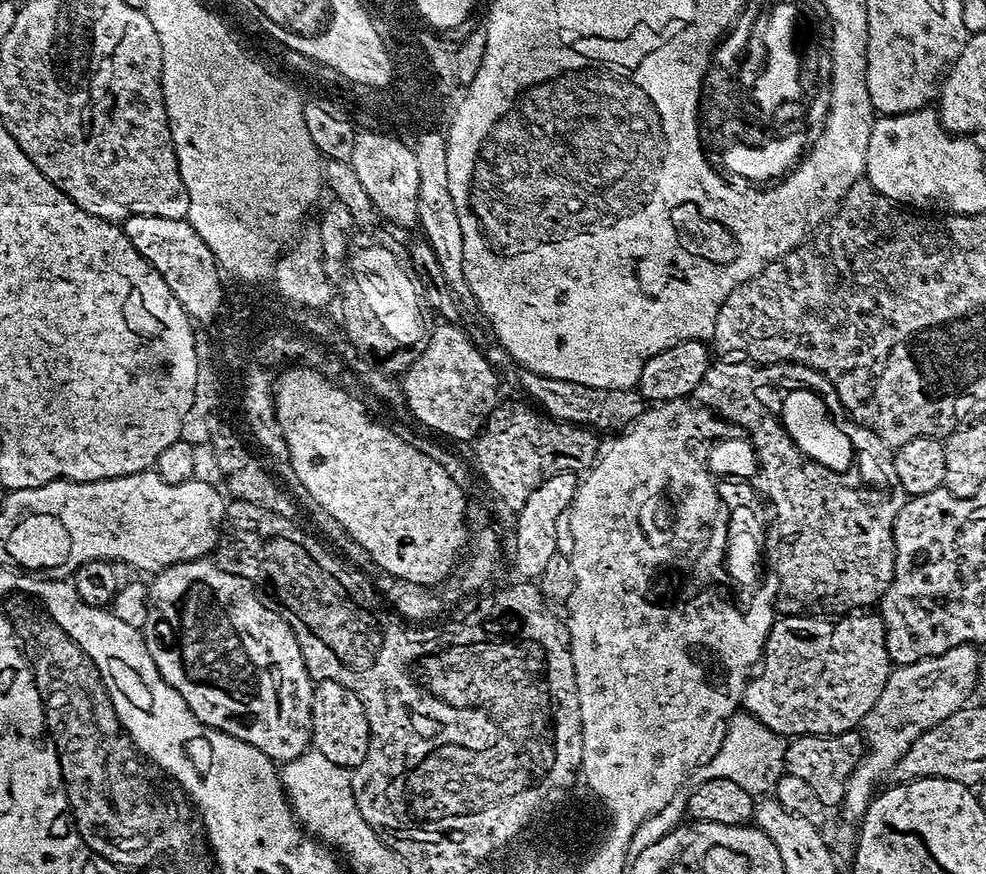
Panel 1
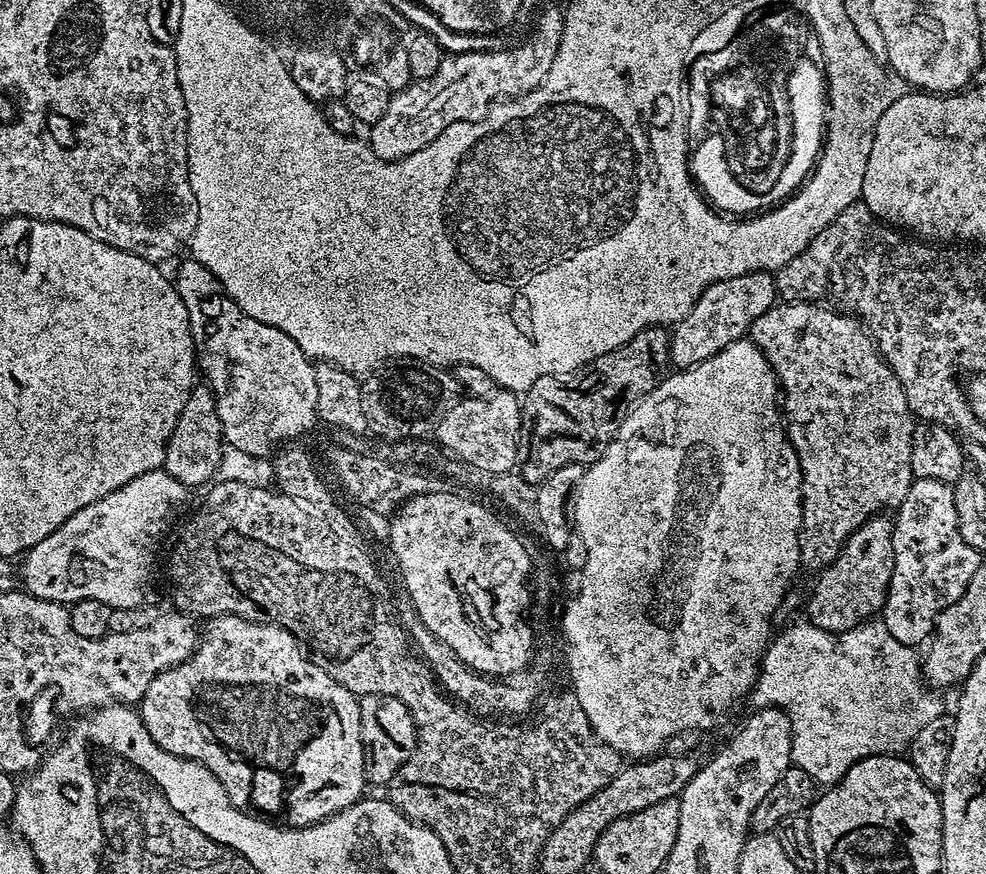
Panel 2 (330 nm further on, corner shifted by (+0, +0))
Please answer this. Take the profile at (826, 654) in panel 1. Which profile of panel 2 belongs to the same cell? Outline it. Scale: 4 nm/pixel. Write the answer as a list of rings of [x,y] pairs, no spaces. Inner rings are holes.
[[[887,515],[872,516],[865,524],[858,526],[854,534],[844,544],[844,548],[825,568],[820,569],[815,577],[816,585],[812,588],[812,597],[807,597],[807,619],[814,626],[827,632],[845,632],[871,620],[884,607],[884,599],[888,597],[888,583],[894,574],[894,538],[892,537],[893,521]]]

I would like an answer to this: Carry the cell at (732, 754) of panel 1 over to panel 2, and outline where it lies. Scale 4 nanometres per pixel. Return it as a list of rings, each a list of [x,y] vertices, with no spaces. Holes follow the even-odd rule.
[[[883,619],[865,620],[856,628],[845,632],[827,632],[810,622],[803,623],[792,624],[789,628],[782,629],[780,633],[778,633],[779,631],[775,633],[768,647],[764,650],[760,662],[760,675],[756,677],[756,685],[751,690],[750,701],[752,700],[751,707],[753,709],[780,708],[787,714],[792,727],[792,764],[812,777],[817,785],[831,786],[838,783],[853,766],[868,756],[903,753],[911,744],[914,734],[918,734],[918,730],[922,730],[922,726],[934,722],[934,718],[942,715],[940,700],[936,697],[939,695],[929,687],[922,675],[922,660],[919,655],[916,657],[917,649],[911,644],[898,642],[898,638],[894,638],[894,634],[890,634],[886,630]]]

